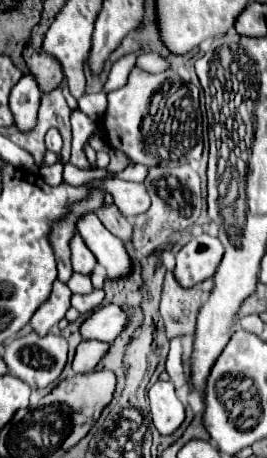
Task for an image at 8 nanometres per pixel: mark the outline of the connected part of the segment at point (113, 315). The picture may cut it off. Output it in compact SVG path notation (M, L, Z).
M107 305L97 309L81 325L81 335L83 339L115 341L125 331L127 323L129 323L129 315L119 305Z

